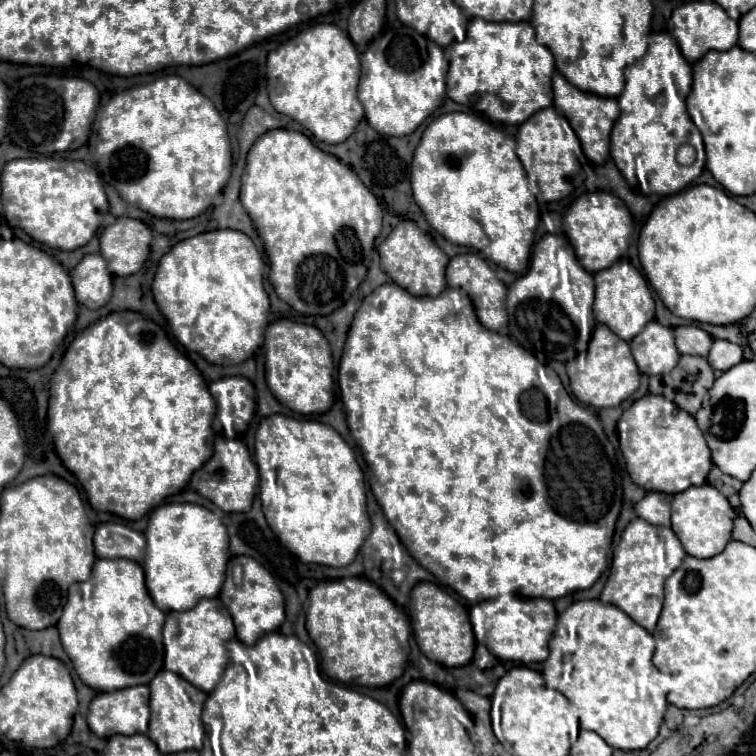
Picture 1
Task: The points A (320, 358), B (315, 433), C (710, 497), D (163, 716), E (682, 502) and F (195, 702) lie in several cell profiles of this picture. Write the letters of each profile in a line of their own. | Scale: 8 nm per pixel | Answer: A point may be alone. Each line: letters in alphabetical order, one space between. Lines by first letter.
A
B
C E
D F

